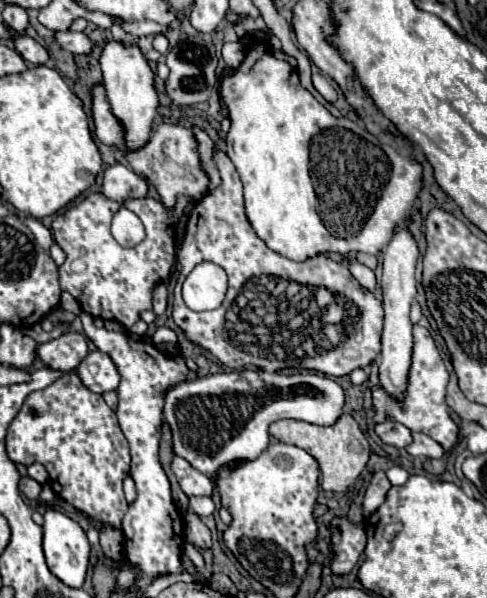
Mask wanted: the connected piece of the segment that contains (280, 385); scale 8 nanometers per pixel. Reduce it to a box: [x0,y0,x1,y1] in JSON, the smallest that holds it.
[164,370,344,480]

